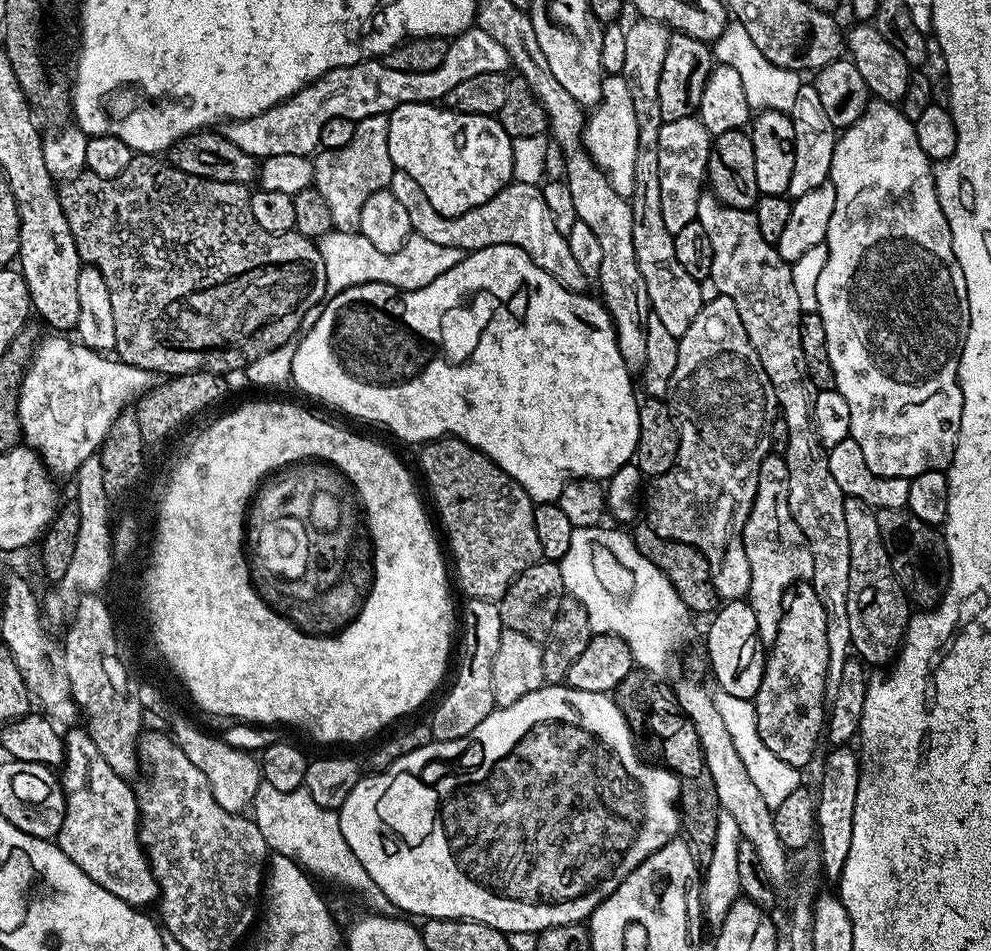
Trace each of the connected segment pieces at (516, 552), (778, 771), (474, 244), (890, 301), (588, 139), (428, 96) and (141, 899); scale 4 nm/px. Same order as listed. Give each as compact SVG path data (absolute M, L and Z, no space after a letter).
M441 436L438 440L427 441L419 452L424 480L432 491L436 512L444 523L445 534L448 535L446 548L450 553L455 583L456 580L460 583L465 597L498 602L506 594L514 578L518 578L522 570L534 566L542 558L542 545L538 543L538 533L534 527L536 504L526 494L526 490L522 490L522 486L514 482L510 474L506 474L506 470L499 468L486 454L456 436Z
M717 691L714 696L718 714L722 714L722 722L726 722L726 730L730 732L731 742L738 753L738 758L746 766L746 772L754 781L754 786L764 792L762 798L772 809L782 804L787 795L792 794L801 785L801 771L782 762L772 750L766 748L757 730L756 705L751 700L734 698L730 694Z
M396 170L392 174L390 191L402 206L406 206L406 214L410 214L413 233L422 238L430 238L430 242L438 242L438 246L454 246L464 253L477 252L486 246L518 246L546 274L550 274L562 286L572 291L583 293L589 277L578 270L578 262L574 262L574 254L570 254L567 236L558 232L554 218L547 209L541 189L534 184L517 184L509 182L494 198L482 202L482 206L474 206L474 210L466 210L466 214L443 216L430 206L426 194L422 194L422 186L410 178L410 174Z
M873 99L862 118L858 118L858 122L854 122L837 135L828 179L834 186L834 214L830 214L830 226L824 235L828 253L826 266L822 266L822 274L818 274L816 311L820 313L822 326L826 326L830 366L836 375L835 391L840 392L842 398L846 398L846 406L850 406L850 438L858 442L862 458L866 458L866 466L870 466L870 470L879 476L911 478L923 472L947 469L954 458L962 422L964 399L960 389L960 351L970 326L970 306L966 294L966 278L954 254L948 219L946 214L942 214L938 202L933 161L929 160L926 154L922 154L922 146L918 146L915 123L907 120L897 105Z
M605 75L600 102L587 117L582 139L588 155L604 171L610 186L619 196L632 197L636 185L634 162L638 162L638 114L634 112L632 87L623 75Z
M470 27L459 36L451 37L444 64L438 66L433 72L403 72L402 70L390 70L379 59L366 60L363 64L335 68L326 75L318 77L312 83L307 84L302 90L298 90L288 100L283 100L278 106L266 110L249 120L234 120L223 125L222 131L234 146L246 150L246 154L263 158L274 154L298 154L299 156L311 157L320 148L320 135L322 126L330 122L330 118L350 118L361 120L370 118L374 114L390 114L398 106L403 104L427 104L439 101L447 92L454 90L458 82L466 82L466 78L475 78L478 74L494 74L495 72L507 73L510 65L506 50L490 38L478 27Z
M69 727L63 737L66 814L55 843L82 874L98 882L102 890L110 890L114 898L122 898L122 902L141 910L147 909L147 904L155 905L160 887L156 885L148 853L140 842L140 807L133 785L110 770L110 762L98 754L98 746L94 746L87 727Z

